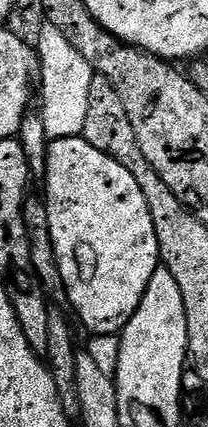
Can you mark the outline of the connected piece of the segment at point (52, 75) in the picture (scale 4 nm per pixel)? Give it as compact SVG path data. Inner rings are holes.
M44 25L38 42L38 114L42 125L46 125L49 140L75 139L83 136L86 125L86 108L90 102L92 66L62 37L62 29Z

